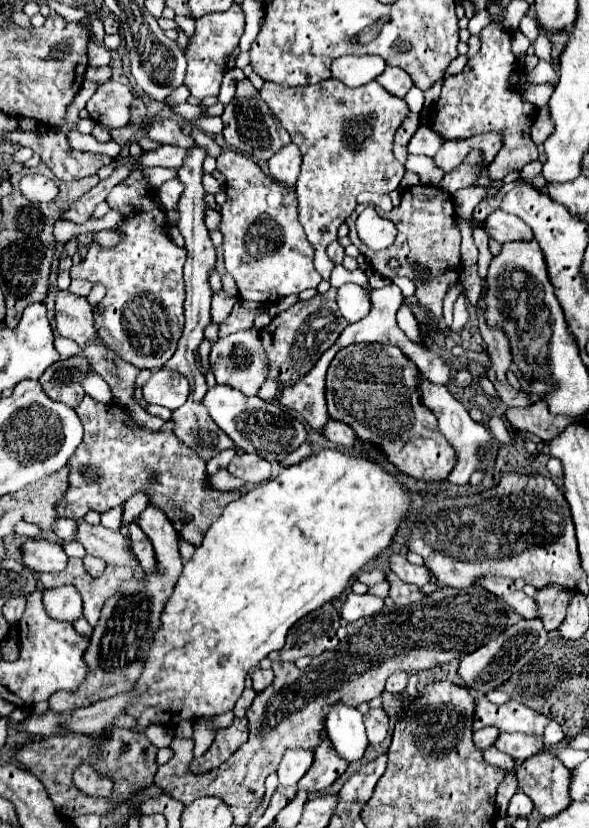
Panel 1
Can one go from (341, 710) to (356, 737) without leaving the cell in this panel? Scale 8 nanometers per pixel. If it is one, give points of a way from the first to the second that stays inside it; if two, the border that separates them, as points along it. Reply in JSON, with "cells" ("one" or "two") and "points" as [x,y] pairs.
{"cells":"one","points":[[345,726]]}

